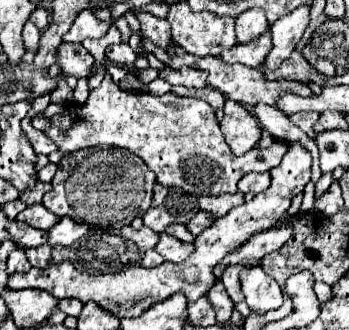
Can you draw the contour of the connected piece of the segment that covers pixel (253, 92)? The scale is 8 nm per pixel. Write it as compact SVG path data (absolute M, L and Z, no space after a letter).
M149 42L143 44L143 48L147 52L153 52L165 66L169 68L183 68L183 66L191 66L191 68L199 68L199 70L205 70L209 76L207 76L207 86L213 88L213 90L219 90L225 98L229 100L235 100L239 102L241 106L253 110L259 102L267 104L267 106L277 106L277 100L279 100L279 92L293 92L293 94L299 94L299 96L313 96L311 88L307 84L301 84L301 82L289 82L289 80L267 80L257 68L247 68L247 66L237 66L237 64L225 64L221 62L219 56L193 56L181 48L177 48L177 54L171 58L167 50L157 50L157 46L149 46Z

